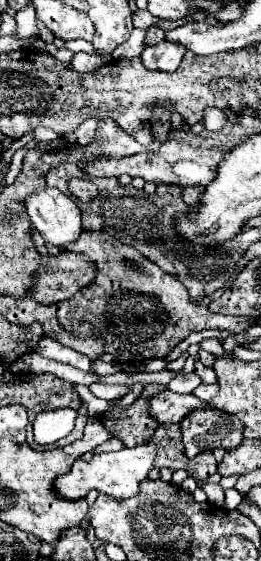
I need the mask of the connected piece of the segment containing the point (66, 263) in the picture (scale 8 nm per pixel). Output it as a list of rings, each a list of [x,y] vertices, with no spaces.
[[[61,251],[47,265],[39,265],[33,275],[33,299],[45,305],[71,299],[95,277],[95,265],[77,253]]]

